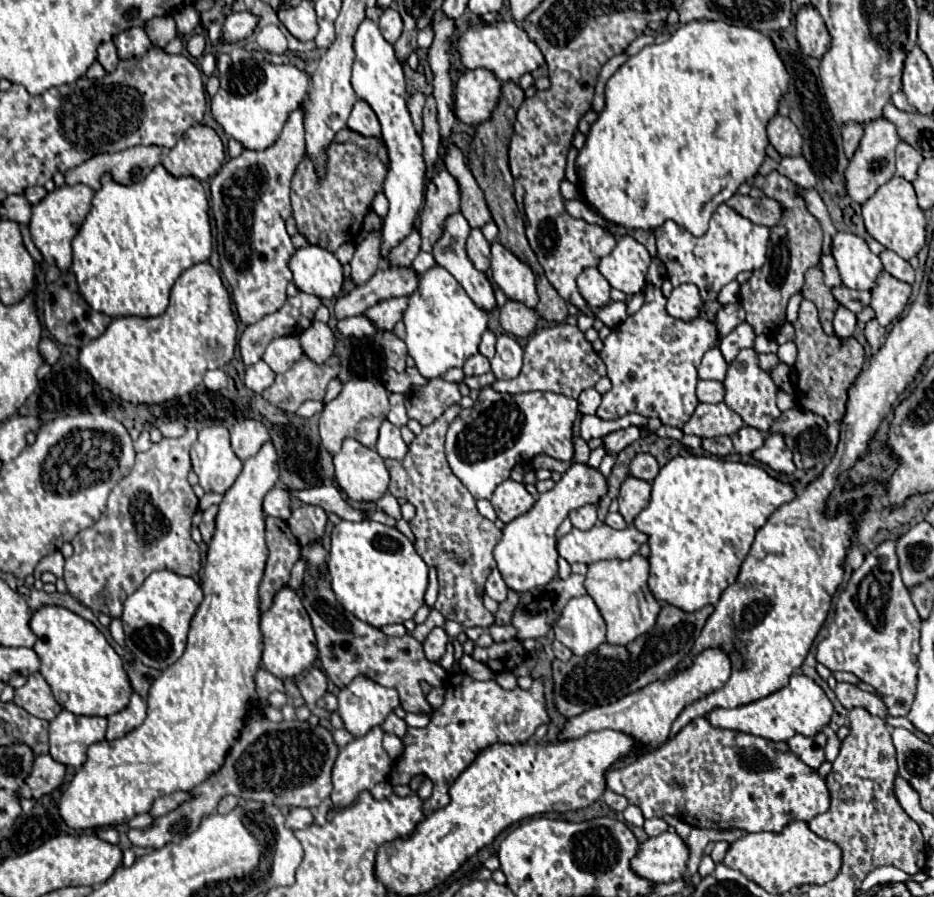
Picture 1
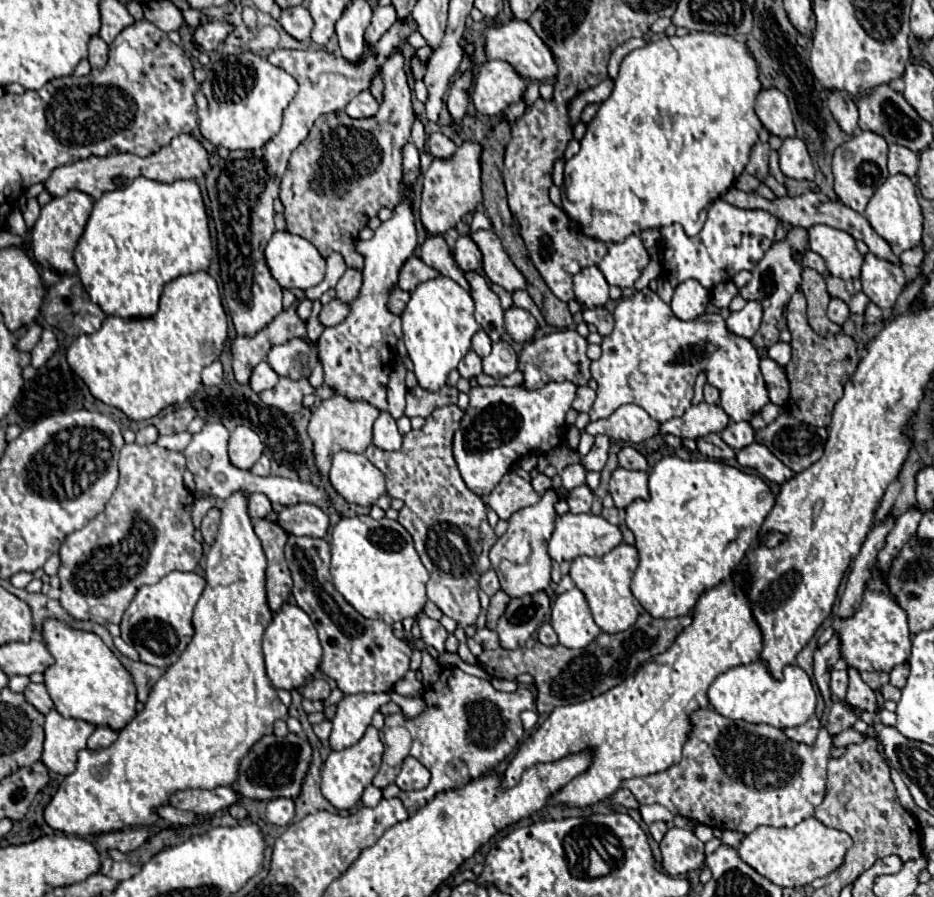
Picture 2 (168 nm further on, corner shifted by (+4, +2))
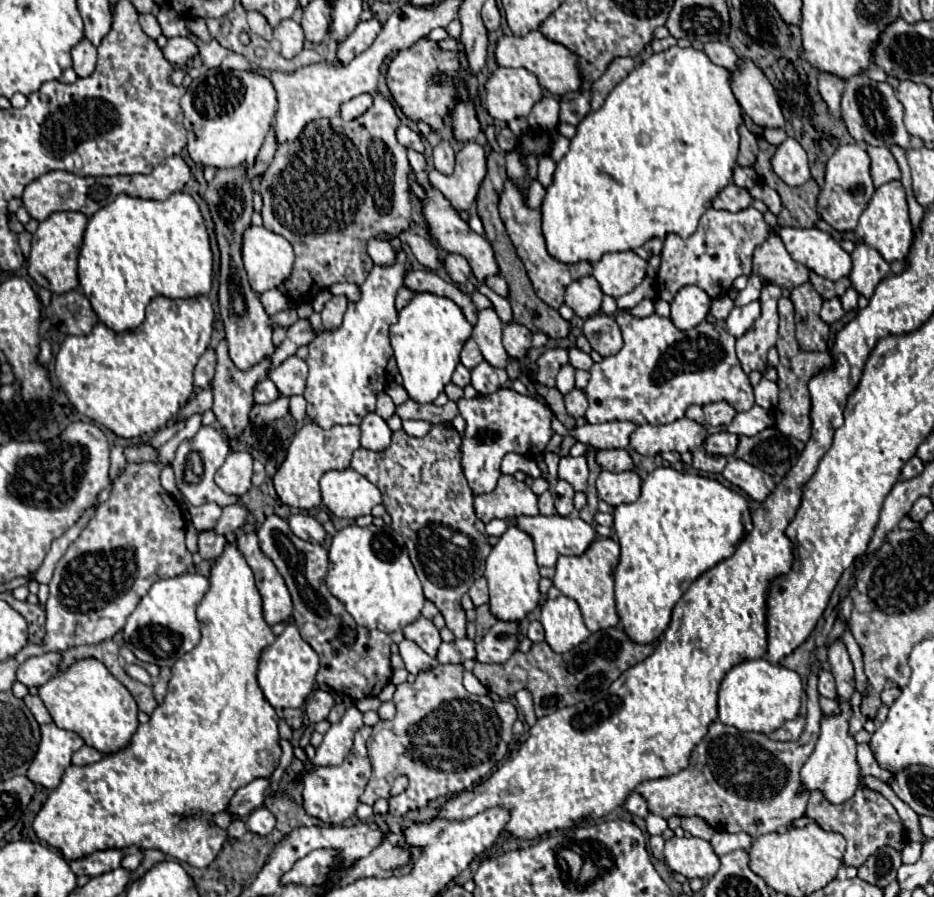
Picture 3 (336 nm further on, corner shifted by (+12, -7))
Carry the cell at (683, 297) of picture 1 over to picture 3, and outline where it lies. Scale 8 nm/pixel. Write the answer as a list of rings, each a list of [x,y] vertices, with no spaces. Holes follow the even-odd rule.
[[[684,286],[674,296],[670,308],[670,320],[674,322],[674,326],[678,330],[690,330],[706,318],[710,310],[710,296],[704,294],[704,290],[700,290],[698,286]]]

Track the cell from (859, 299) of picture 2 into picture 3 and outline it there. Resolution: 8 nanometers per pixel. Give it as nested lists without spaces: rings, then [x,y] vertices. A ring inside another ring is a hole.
[[[850,286],[850,288],[846,290],[846,294],[840,298],[840,302],[842,302],[842,308],[844,308],[846,312],[854,310],[854,308],[856,308],[856,304],[858,304],[858,292]]]

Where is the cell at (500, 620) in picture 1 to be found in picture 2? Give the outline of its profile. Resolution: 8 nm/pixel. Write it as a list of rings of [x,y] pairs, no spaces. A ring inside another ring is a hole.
[[[498,591],[496,595],[490,597],[490,607],[488,607],[488,621],[486,621],[486,627],[488,629],[494,629],[496,627],[496,621],[500,619],[500,615],[504,613],[506,605],[508,605],[510,597],[504,593],[504,591]]]

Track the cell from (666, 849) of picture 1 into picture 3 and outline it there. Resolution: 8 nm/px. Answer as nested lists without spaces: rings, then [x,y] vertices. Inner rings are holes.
[[[674,836],[666,840],[664,862],[672,872],[682,874],[688,880],[710,878],[716,872],[716,866],[720,866],[718,856],[714,854],[710,842],[694,836],[688,838]]]

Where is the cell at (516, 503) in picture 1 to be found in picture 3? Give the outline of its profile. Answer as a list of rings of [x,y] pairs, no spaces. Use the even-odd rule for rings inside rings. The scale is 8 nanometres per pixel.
[[[502,474],[496,488],[490,494],[480,494],[474,498],[476,516],[482,522],[490,522],[494,518],[508,520],[518,516],[536,516],[538,514],[538,496],[514,476]]]

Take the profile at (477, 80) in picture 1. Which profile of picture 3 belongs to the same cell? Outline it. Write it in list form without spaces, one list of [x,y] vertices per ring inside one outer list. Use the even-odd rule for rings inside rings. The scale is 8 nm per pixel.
[[[498,68],[488,76],[484,90],[488,114],[494,120],[504,122],[514,120],[516,116],[526,118],[544,94],[536,76],[526,68]]]

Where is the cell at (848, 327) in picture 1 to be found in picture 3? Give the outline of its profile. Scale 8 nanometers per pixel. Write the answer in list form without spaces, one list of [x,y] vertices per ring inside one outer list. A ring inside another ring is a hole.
[[[832,298],[832,300],[826,300],[822,310],[820,310],[820,318],[826,322],[826,324],[832,324],[836,320],[840,320],[844,316],[844,310],[840,306],[840,300],[838,298]]]

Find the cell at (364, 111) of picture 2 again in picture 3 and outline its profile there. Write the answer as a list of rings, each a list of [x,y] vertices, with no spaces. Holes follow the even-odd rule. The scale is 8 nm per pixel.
[[[360,94],[360,96],[348,100],[348,102],[342,106],[342,114],[340,114],[340,116],[342,116],[342,120],[350,122],[350,120],[362,116],[370,106],[372,106],[372,96],[370,96],[370,94]]]

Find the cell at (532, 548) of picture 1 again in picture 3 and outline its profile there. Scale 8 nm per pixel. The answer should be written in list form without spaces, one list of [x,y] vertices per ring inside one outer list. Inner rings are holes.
[[[508,526],[508,530],[500,536],[500,542],[492,548],[490,556],[486,558],[484,578],[488,580],[490,588],[490,610],[500,620],[524,620],[528,612],[538,606],[540,600],[540,572],[534,554],[532,538],[520,530],[518,526]]]

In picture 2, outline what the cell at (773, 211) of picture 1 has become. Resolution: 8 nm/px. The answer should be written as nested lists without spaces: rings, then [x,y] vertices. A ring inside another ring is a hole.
[[[730,187],[726,191],[726,195],[724,195],[724,201],[728,201],[730,205],[736,205],[736,207],[742,207],[742,209],[764,209],[764,211],[770,211],[774,217],[778,217],[780,221],[786,221],[786,223],[790,223],[794,227],[800,225],[800,227],[808,229],[812,225],[822,223],[822,225],[830,225],[834,229],[842,229],[842,231],[850,233],[854,239],[862,239],[876,257],[888,259],[892,263],[898,263],[898,257],[892,253],[890,245],[880,235],[876,235],[876,231],[872,229],[872,225],[868,225],[868,221],[864,219],[864,215],[860,215],[860,213],[844,207],[840,201],[834,201],[834,199],[826,197],[824,193],[808,191],[808,193],[800,195],[800,197],[778,197],[774,201],[768,201],[768,199],[760,197],[758,193],[746,193],[746,191],[740,191],[736,187]]]

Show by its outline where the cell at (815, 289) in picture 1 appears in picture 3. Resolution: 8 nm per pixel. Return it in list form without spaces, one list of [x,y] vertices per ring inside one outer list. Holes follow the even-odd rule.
[[[810,282],[796,286],[790,294],[796,308],[796,338],[802,350],[828,350],[828,326],[820,320],[818,312],[822,308],[820,294]]]

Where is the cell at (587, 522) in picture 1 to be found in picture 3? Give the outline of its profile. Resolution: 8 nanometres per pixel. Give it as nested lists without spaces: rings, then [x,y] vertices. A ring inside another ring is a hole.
[[[558,480],[556,488],[552,490],[552,496],[554,496],[556,514],[560,514],[560,516],[572,516],[574,514],[574,490],[568,482]]]

